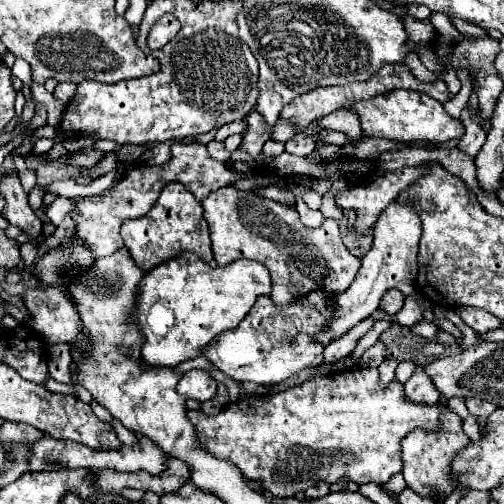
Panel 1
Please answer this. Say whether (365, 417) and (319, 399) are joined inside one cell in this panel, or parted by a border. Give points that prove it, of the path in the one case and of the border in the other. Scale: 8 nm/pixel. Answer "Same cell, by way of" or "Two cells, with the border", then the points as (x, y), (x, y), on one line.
Same cell, by way of (365, 411), (338, 406)

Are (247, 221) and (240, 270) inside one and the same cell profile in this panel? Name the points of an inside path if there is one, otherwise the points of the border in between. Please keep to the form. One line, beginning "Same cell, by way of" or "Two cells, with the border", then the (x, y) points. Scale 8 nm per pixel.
Two cells, with the border (217, 266), (227, 266), (244, 258), (259, 261), (259, 263), (267, 267), (272, 279), (272, 293), (270, 297)

